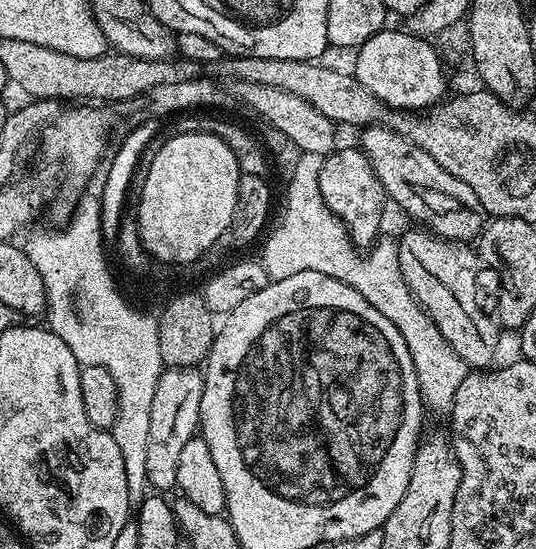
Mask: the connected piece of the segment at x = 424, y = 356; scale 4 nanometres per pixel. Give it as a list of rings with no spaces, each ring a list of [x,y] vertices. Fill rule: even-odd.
[[[301,153],[298,168],[295,169],[292,177],[287,178],[288,194],[284,197],[284,210],[281,211],[280,218],[278,218],[279,213],[275,218],[277,221],[276,226],[274,226],[275,221],[271,226],[272,234],[270,234],[270,229],[262,241],[262,246],[264,245],[262,264],[265,271],[274,281],[290,279],[290,275],[298,275],[298,271],[318,271],[322,275],[330,275],[330,279],[338,279],[354,287],[354,291],[358,291],[358,295],[362,295],[362,299],[366,299],[370,307],[382,311],[382,315],[386,315],[386,319],[390,319],[390,323],[398,327],[398,335],[402,335],[406,343],[406,351],[410,351],[410,359],[414,363],[414,375],[418,379],[420,397],[424,401],[425,410],[432,412],[433,409],[436,413],[451,414],[454,407],[454,395],[458,392],[458,387],[462,387],[462,379],[468,377],[470,366],[459,357],[454,347],[450,347],[450,343],[446,343],[446,339],[442,339],[442,331],[438,331],[434,319],[430,319],[430,315],[420,306],[418,299],[413,297],[402,275],[402,267],[398,263],[397,242],[380,239],[367,251],[361,252],[350,239],[348,228],[338,219],[338,215],[334,215],[330,207],[326,207],[322,199],[322,191],[318,187],[318,175],[322,175],[323,162],[324,157],[319,153]]]

